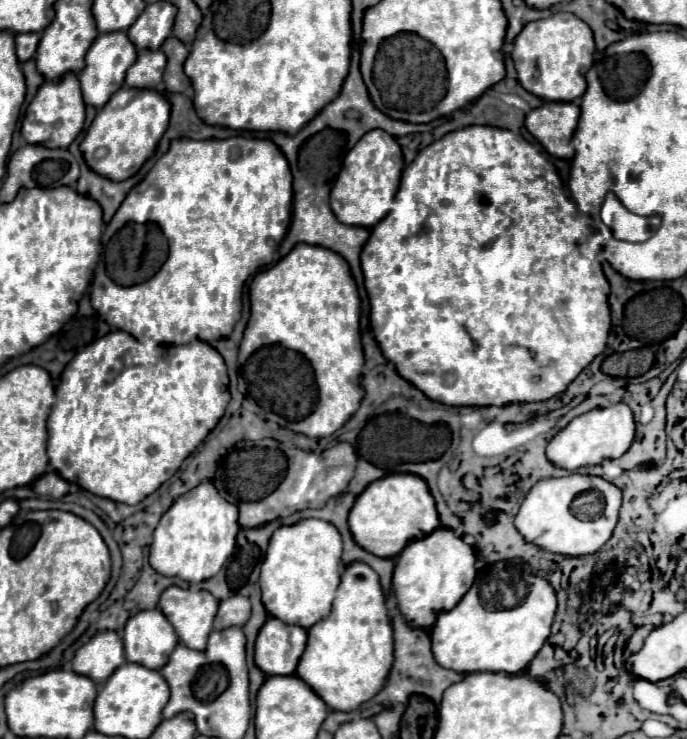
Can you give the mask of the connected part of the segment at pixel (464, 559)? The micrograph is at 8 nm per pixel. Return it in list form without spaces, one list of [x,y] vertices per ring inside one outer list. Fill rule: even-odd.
[[[437,528],[423,540],[413,540],[395,560],[393,594],[397,598],[399,612],[409,624],[421,624],[431,628],[437,620],[435,614],[451,610],[475,580],[475,552],[469,544],[457,538],[451,530]]]

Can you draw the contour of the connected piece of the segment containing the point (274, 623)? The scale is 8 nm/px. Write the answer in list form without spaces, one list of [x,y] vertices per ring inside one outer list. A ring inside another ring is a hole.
[[[269,618],[255,642],[255,664],[257,668],[261,668],[265,676],[289,676],[289,672],[295,672],[299,658],[305,650],[305,644],[307,644],[305,628],[287,626],[277,618]]]

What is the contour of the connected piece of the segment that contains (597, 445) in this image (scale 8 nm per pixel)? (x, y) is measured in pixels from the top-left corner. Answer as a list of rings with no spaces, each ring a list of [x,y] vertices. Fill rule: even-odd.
[[[619,402],[609,408],[595,408],[589,410],[577,418],[573,418],[549,444],[545,450],[545,456],[551,464],[557,464],[557,468],[565,470],[577,470],[583,466],[595,466],[603,460],[613,460],[623,456],[635,436],[635,420],[633,412],[627,404]]]

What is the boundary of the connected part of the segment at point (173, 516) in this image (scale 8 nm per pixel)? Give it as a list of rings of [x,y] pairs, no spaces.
[[[203,482],[189,494],[175,500],[163,514],[153,534],[149,564],[163,576],[177,576],[187,584],[199,584],[213,578],[231,558],[237,532],[237,506],[223,500],[211,482]]]

